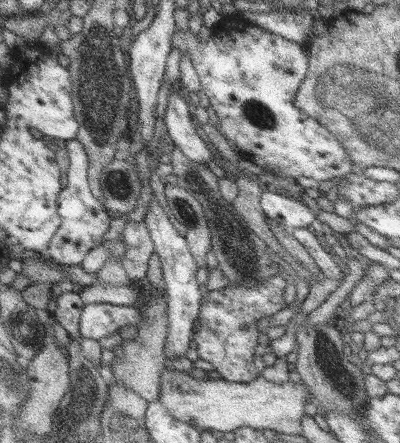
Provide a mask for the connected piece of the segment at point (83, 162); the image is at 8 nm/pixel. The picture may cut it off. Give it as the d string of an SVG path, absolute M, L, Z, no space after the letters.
M65 140L66 155L68 156L68 169L66 174L67 184L58 192L57 214L59 215L59 226L56 233L48 242L46 255L51 261L63 266L72 266L78 269L84 255L98 247L102 242L102 235L109 229L110 217L104 211L104 207L92 197L87 182L88 158L83 145L74 140Z

